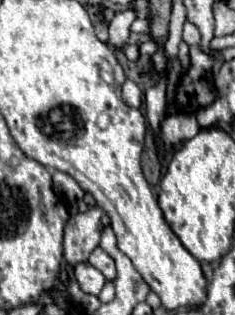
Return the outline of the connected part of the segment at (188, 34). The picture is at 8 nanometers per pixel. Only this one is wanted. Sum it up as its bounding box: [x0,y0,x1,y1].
[183,23,201,47]

